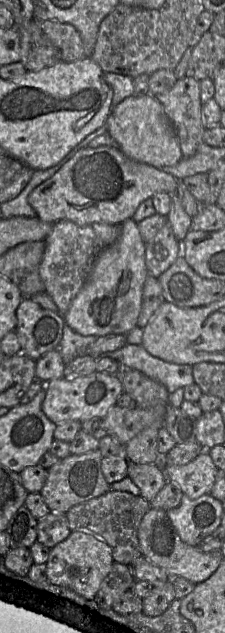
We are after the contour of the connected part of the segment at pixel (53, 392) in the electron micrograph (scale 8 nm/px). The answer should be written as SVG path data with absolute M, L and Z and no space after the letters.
M98 371L74 379L63 377L50 380L45 383L45 388L46 396L42 402L42 411L56 425L67 420L83 422L92 418L104 418L123 392L119 375Z

